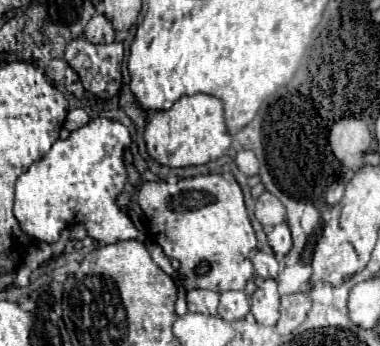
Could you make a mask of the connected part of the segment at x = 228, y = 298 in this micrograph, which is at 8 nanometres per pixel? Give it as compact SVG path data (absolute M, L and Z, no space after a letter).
M226 291L220 295L220 303L222 305L218 305L218 315L224 321L236 321L250 313L250 299L244 291Z

